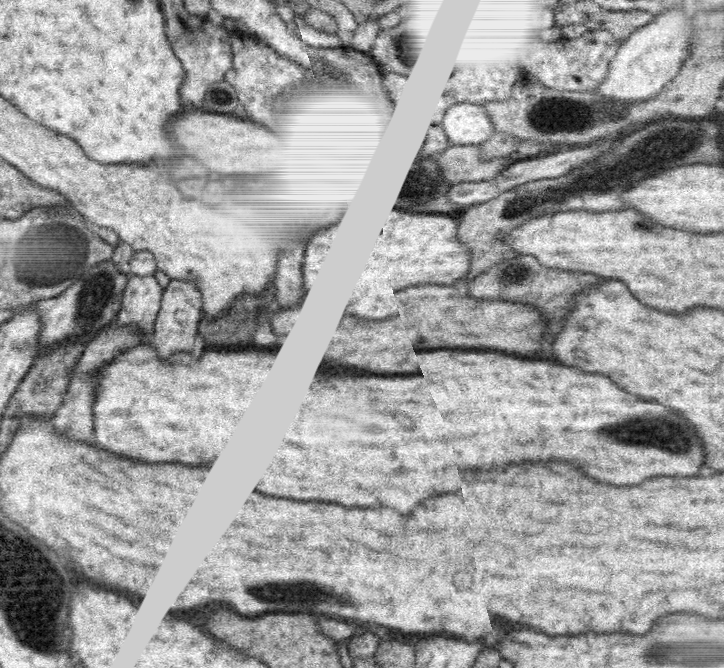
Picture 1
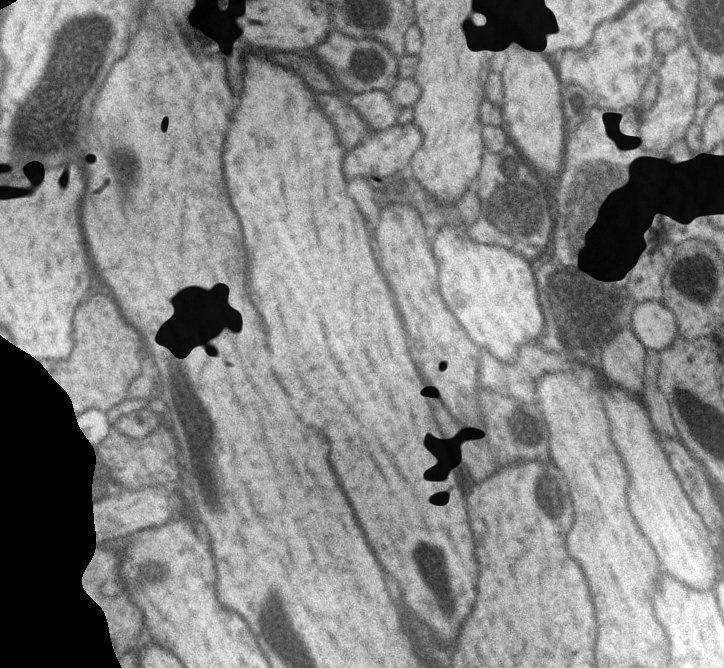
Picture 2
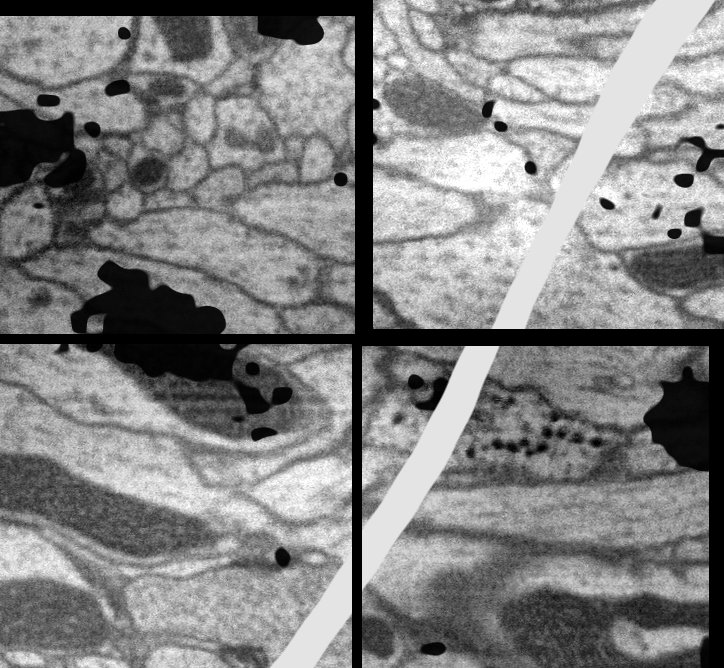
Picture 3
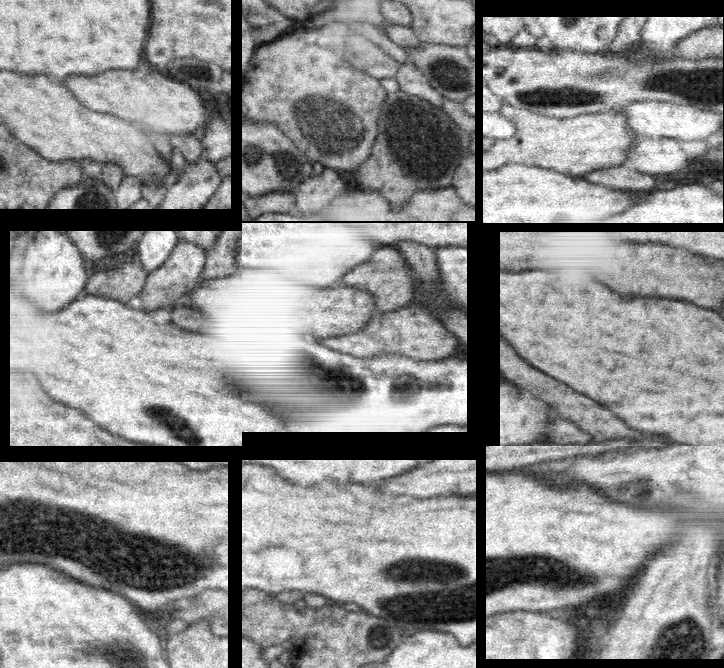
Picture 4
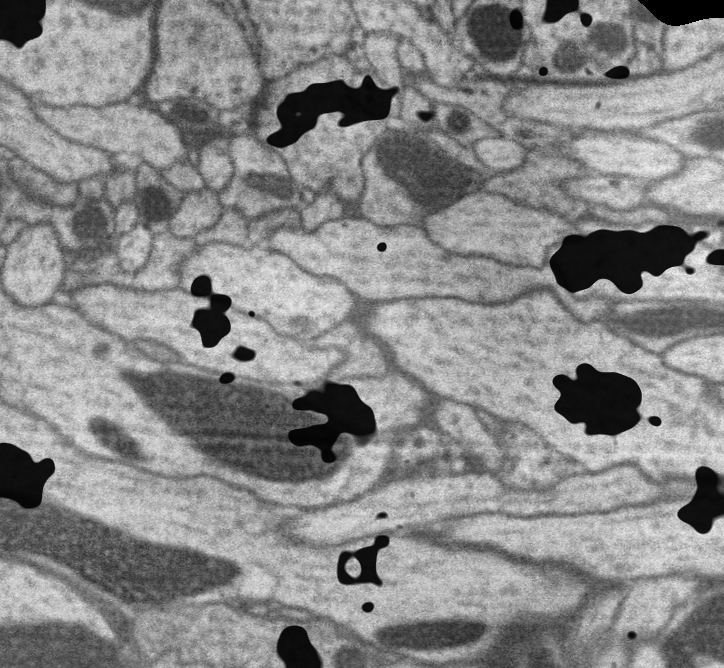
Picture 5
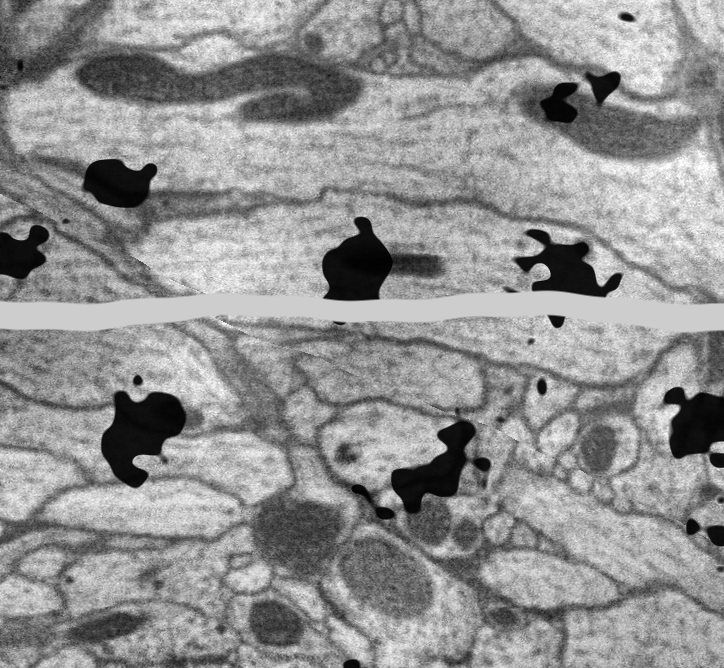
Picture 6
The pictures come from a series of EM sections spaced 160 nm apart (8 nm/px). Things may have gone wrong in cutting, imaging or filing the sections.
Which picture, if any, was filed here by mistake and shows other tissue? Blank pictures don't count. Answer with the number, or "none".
none

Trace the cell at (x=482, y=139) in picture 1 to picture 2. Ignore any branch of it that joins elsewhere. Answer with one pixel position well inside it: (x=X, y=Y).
(x=653, y=324)

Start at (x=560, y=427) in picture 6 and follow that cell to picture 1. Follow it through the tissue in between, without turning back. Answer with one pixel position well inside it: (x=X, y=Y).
(x=141, y=303)

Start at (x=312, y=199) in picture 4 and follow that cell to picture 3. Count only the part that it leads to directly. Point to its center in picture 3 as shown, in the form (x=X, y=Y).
(x=318, y=160)

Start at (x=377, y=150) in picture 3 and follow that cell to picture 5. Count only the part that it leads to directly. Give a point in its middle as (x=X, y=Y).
(x=482, y=224)

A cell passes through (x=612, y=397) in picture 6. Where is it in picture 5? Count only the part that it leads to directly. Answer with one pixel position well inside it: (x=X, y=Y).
(x=105, y=267)

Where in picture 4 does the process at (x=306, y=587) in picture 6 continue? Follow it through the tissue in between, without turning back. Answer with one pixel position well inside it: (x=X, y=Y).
(x=411, y=79)

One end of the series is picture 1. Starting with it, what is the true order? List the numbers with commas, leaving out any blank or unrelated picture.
1, 2, 6, 4, 5, 3

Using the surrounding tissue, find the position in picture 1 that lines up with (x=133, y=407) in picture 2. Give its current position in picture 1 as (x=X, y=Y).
(x=332, y=649)

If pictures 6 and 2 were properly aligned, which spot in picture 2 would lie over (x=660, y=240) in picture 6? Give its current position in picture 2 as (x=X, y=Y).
(x=198, y=80)

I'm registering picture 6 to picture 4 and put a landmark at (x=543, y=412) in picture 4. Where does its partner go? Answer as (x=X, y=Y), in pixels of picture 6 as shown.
(x=176, y=264)

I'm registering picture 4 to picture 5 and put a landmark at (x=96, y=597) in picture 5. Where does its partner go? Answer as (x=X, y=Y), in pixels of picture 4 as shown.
(x=114, y=586)

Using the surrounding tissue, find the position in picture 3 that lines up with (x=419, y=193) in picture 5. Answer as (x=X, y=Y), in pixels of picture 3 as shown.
(x=429, y=138)

